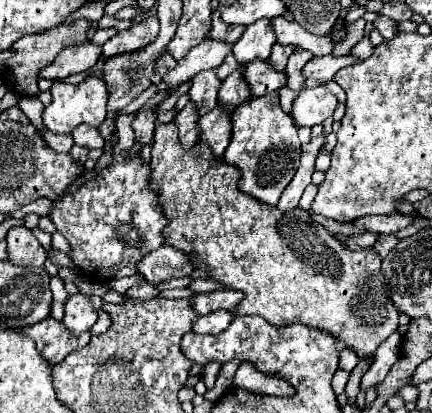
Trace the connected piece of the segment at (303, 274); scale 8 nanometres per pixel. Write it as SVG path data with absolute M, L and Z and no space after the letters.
M175 122L155 124L151 172L151 184L157 184L159 204L169 220L165 242L177 250L189 252L195 266L207 270L211 278L223 282L225 288L241 290L245 294L241 308L235 310L237 316L257 314L275 326L301 322L305 326L327 330L347 348L353 348L361 358L373 356L377 346L397 330L399 312L395 312L397 308L393 306L381 274L381 258L373 248L349 250L343 240L315 224L307 210L295 208L279 212L241 192L237 186L241 170L227 164L223 158L217 158L205 142L197 142L191 150L185 150L179 142Z

